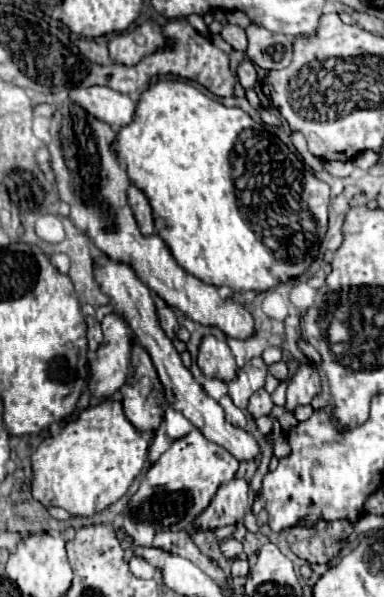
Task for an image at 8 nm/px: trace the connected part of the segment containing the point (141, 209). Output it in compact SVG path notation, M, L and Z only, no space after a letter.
M131 186L127 194L129 194L129 206L131 206L133 214L135 214L135 220L137 220L137 226L141 230L141 234L143 236L153 236L155 234L153 214L151 214L151 206L149 206L145 194L135 186Z

